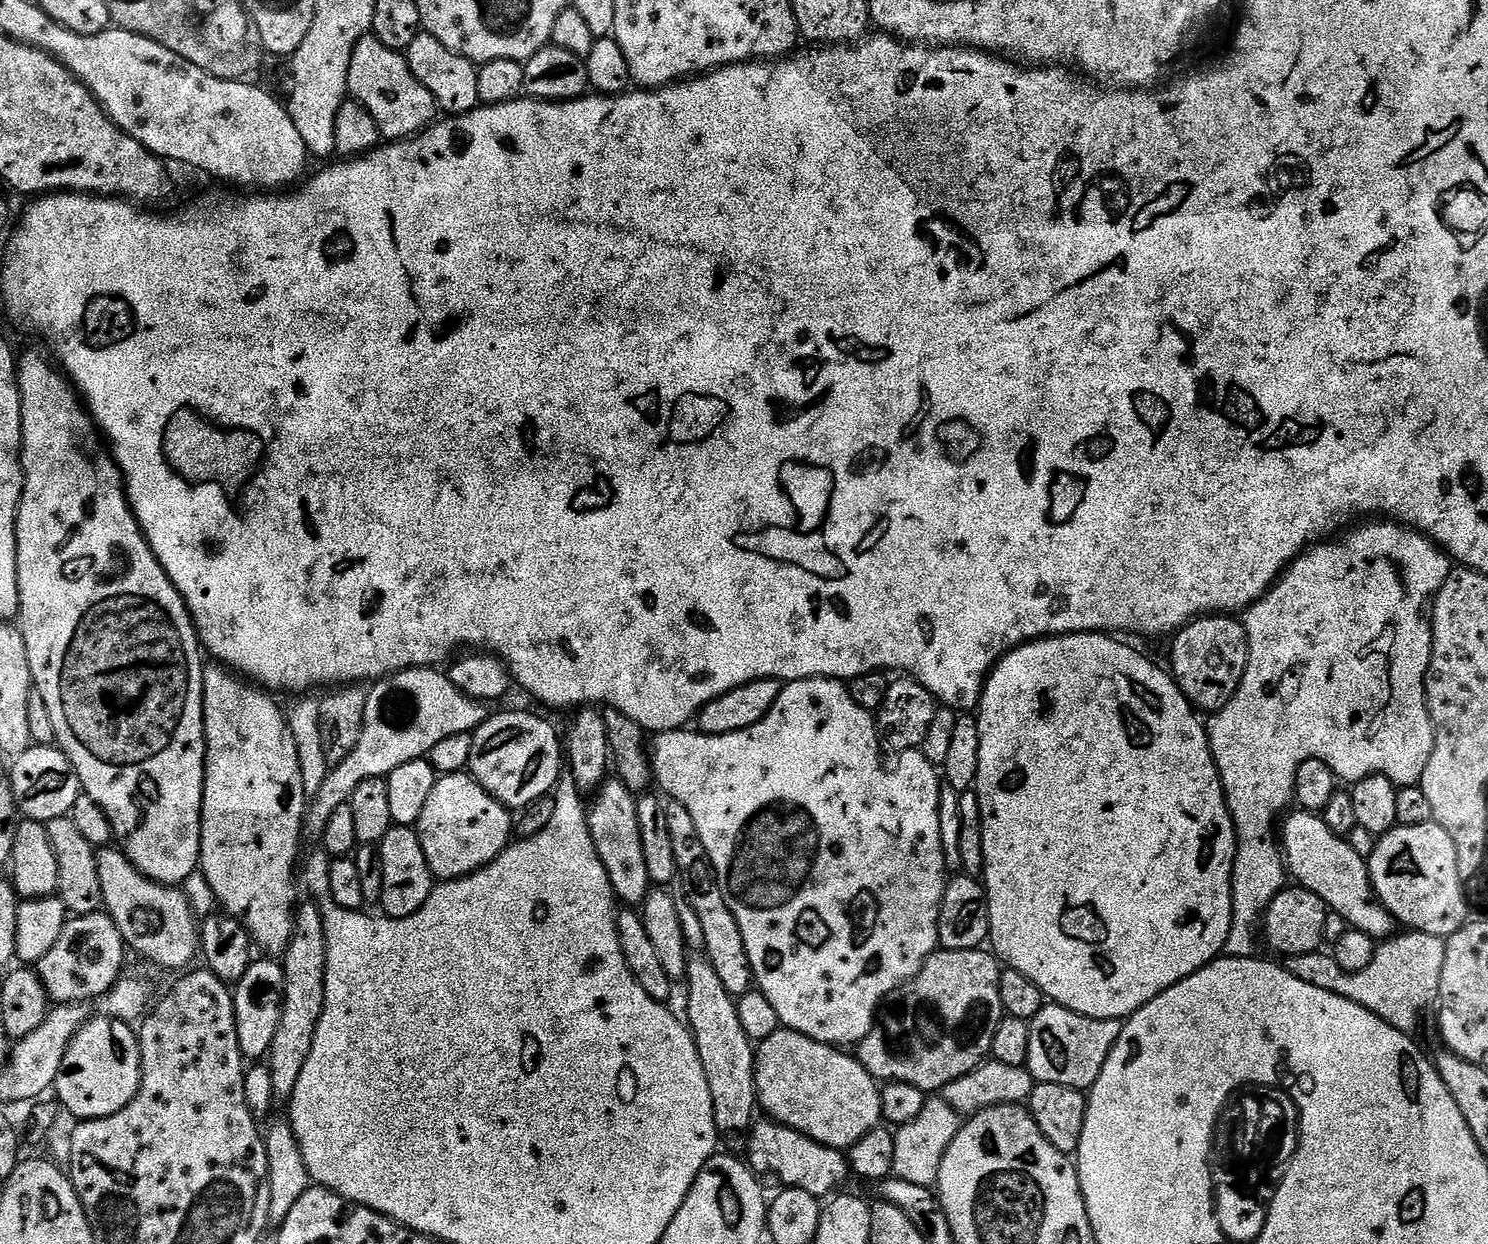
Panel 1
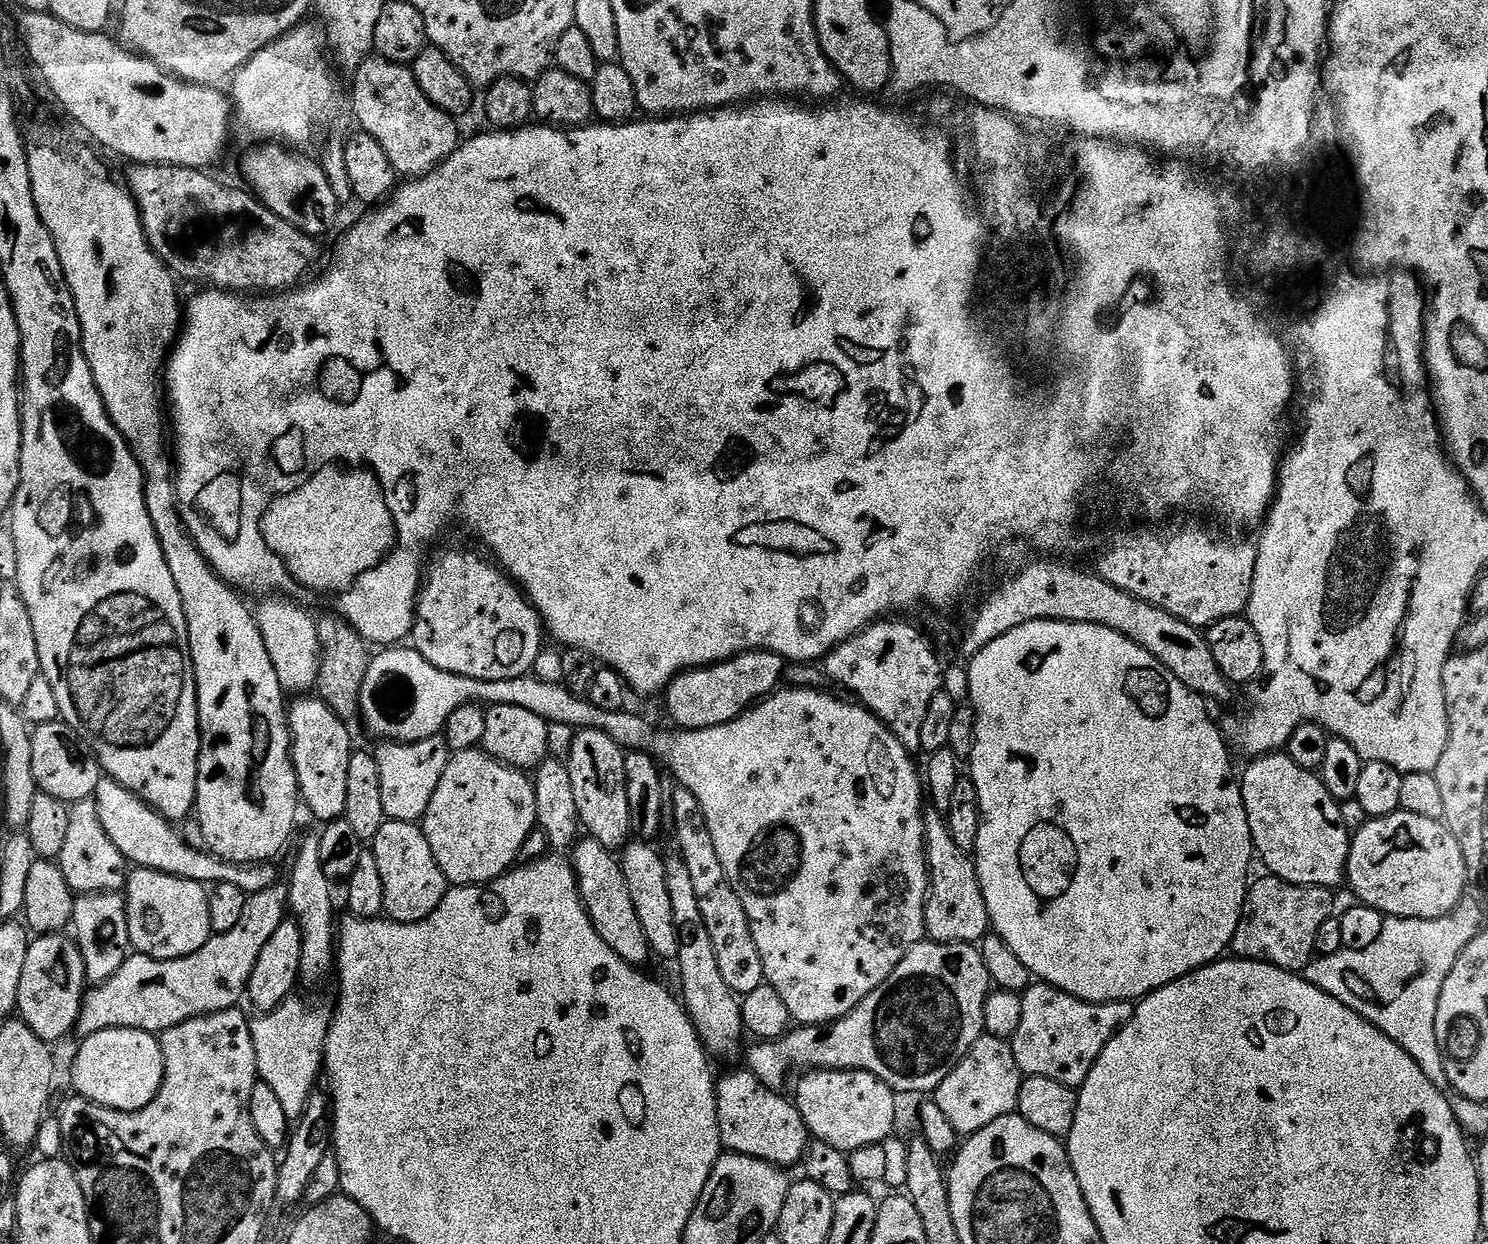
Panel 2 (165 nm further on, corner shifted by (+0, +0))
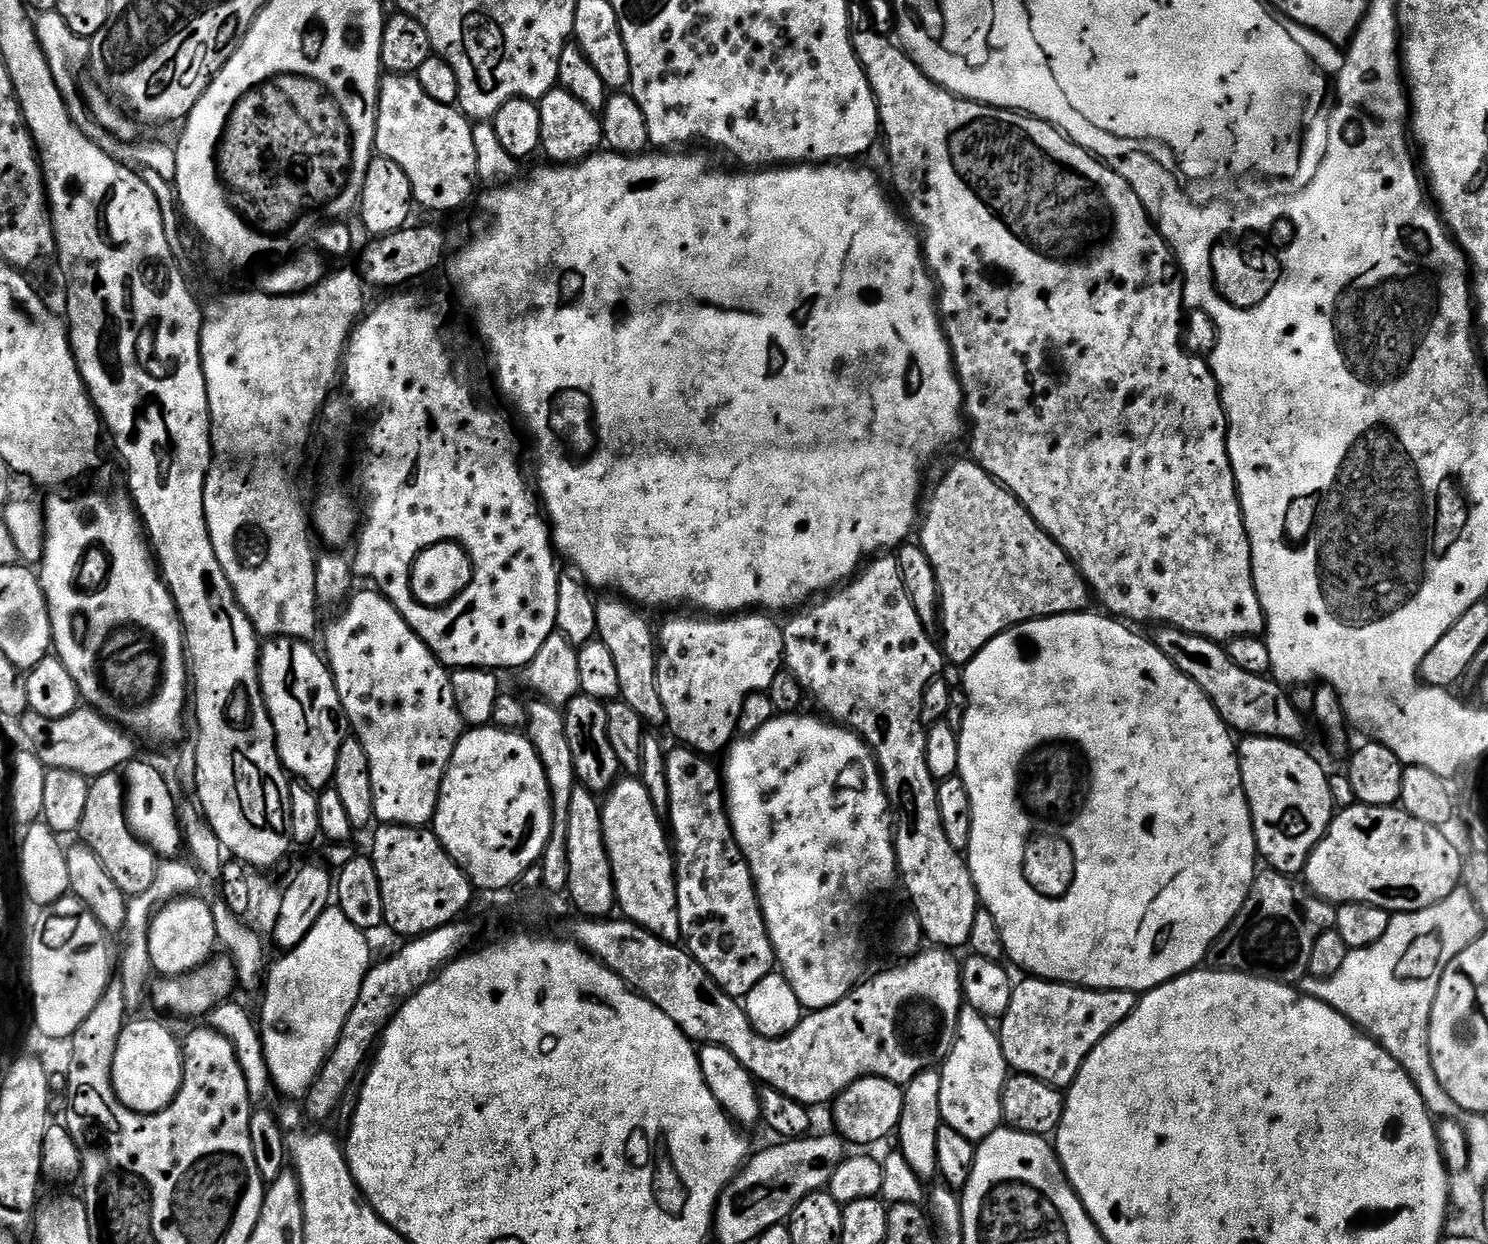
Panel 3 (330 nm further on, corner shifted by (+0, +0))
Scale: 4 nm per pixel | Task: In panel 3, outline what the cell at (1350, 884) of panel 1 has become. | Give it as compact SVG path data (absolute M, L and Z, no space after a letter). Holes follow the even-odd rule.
M1249 736L1239 745L1240 753L1240 773L1242 774L1242 782L1244 783L1244 793L1248 799L1248 809L1252 815L1252 829L1254 830L1254 838L1256 839L1256 851L1262 857L1269 869L1273 872L1280 872L1289 878L1296 878L1303 873L1306 862L1312 856L1312 851L1318 846L1320 839L1327 834L1328 827L1332 825L1332 817L1334 815L1334 805L1332 795L1330 794L1329 773L1324 773L1324 768L1307 752L1306 749L1300 748L1299 743L1290 740L1279 740L1278 738L1270 738L1269 736Z

